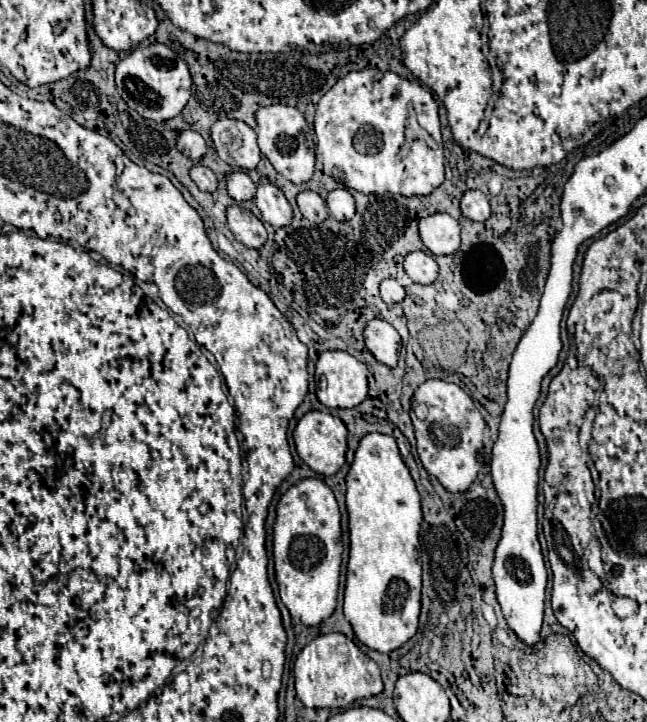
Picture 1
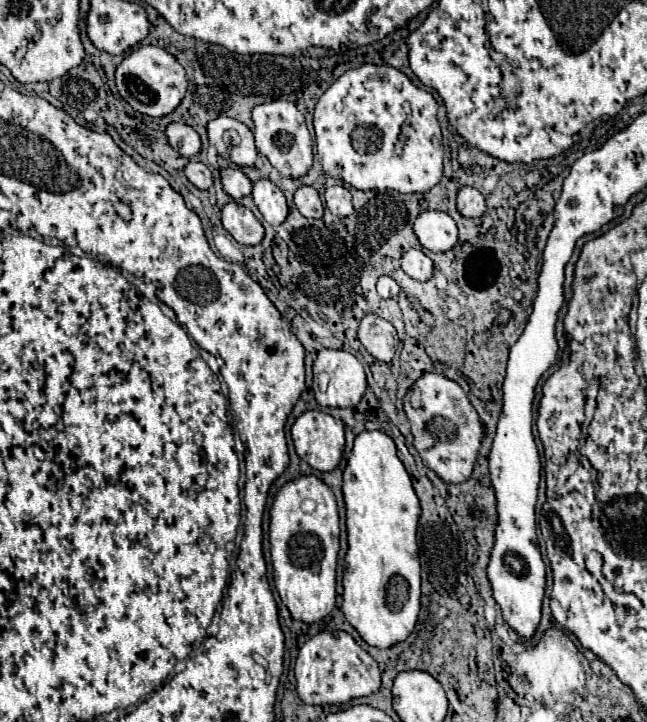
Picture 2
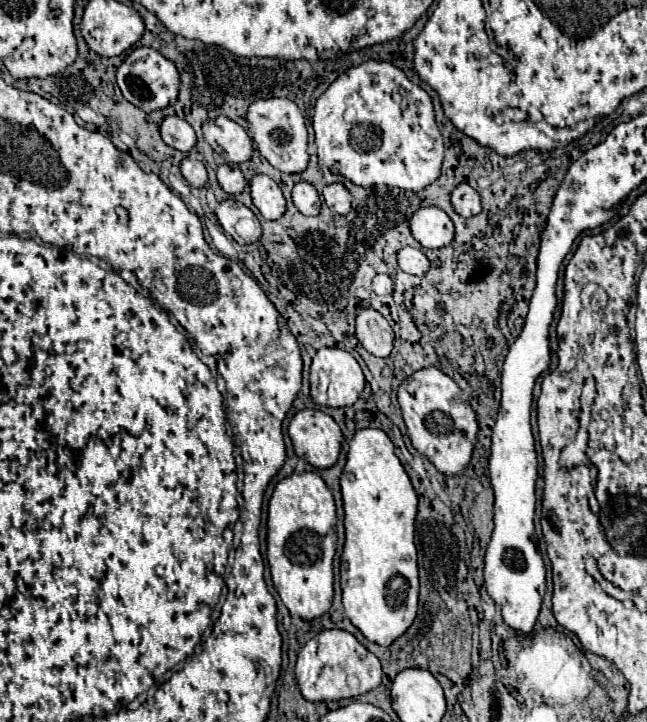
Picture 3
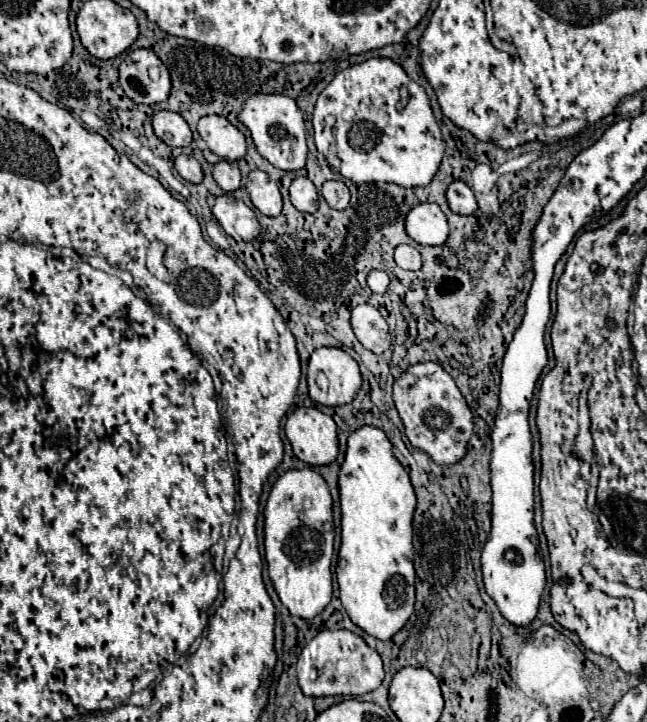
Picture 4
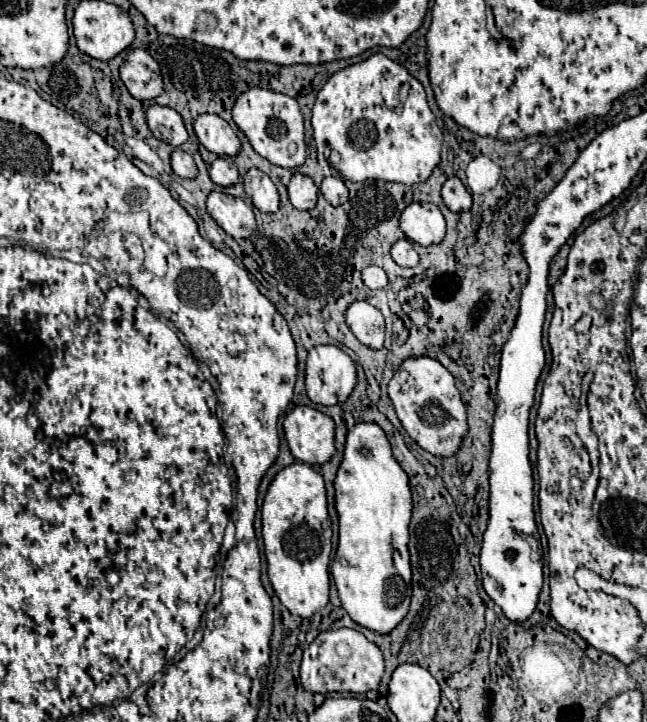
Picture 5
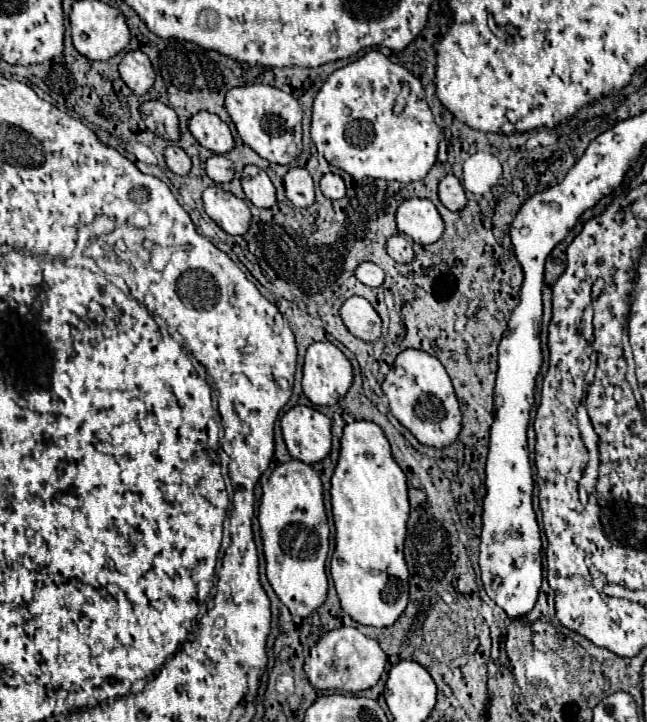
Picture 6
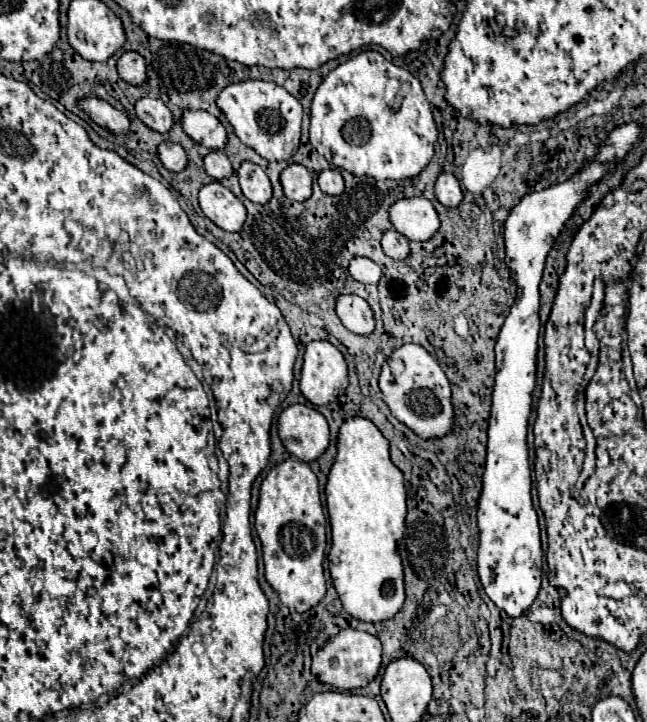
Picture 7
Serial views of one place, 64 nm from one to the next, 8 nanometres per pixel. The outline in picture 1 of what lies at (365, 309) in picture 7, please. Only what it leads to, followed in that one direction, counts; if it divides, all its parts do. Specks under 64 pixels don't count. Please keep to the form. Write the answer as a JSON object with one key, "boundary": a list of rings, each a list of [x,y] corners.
{"boundary":[[[378,318],[368,322],[368,328],[364,330],[364,342],[378,362],[386,364],[388,368],[396,368],[398,350],[400,350],[400,334],[396,332],[394,326]]]}

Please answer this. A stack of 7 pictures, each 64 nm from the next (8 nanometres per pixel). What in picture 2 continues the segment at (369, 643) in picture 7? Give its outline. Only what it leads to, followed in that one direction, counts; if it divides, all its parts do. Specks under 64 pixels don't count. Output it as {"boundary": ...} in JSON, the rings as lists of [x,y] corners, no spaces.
{"boundary":[[[340,630],[320,632],[310,638],[298,652],[294,674],[296,692],[304,704],[346,704],[352,698],[368,696],[380,690],[378,662],[362,650],[350,634]]]}

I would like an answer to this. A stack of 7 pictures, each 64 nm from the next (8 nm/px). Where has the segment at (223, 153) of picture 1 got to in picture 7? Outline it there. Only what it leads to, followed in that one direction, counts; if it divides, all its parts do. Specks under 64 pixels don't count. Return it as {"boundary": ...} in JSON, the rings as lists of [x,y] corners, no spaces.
{"boundary":[[[204,110],[186,112],[182,118],[182,126],[194,142],[204,144],[210,150],[222,150],[228,144],[226,128],[222,126],[222,122]]]}

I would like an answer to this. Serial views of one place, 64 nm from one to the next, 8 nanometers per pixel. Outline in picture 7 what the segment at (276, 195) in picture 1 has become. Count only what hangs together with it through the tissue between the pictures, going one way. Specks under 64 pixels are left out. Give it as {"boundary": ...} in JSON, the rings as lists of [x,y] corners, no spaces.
{"boundary":[[[242,162],[238,178],[244,196],[254,204],[266,204],[272,198],[272,184],[260,166],[252,162]]]}

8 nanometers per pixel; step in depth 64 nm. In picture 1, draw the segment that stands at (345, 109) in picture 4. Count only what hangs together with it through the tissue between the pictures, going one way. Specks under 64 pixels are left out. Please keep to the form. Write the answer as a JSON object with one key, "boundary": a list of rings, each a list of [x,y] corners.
{"boundary":[[[364,68],[340,78],[318,102],[314,132],[328,174],[362,194],[428,196],[444,182],[438,104],[416,82]]]}

